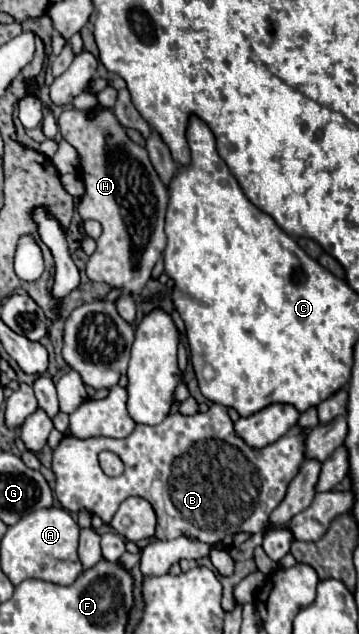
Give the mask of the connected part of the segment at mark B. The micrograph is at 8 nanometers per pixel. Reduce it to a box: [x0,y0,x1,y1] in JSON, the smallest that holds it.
[51,404,305,544]

